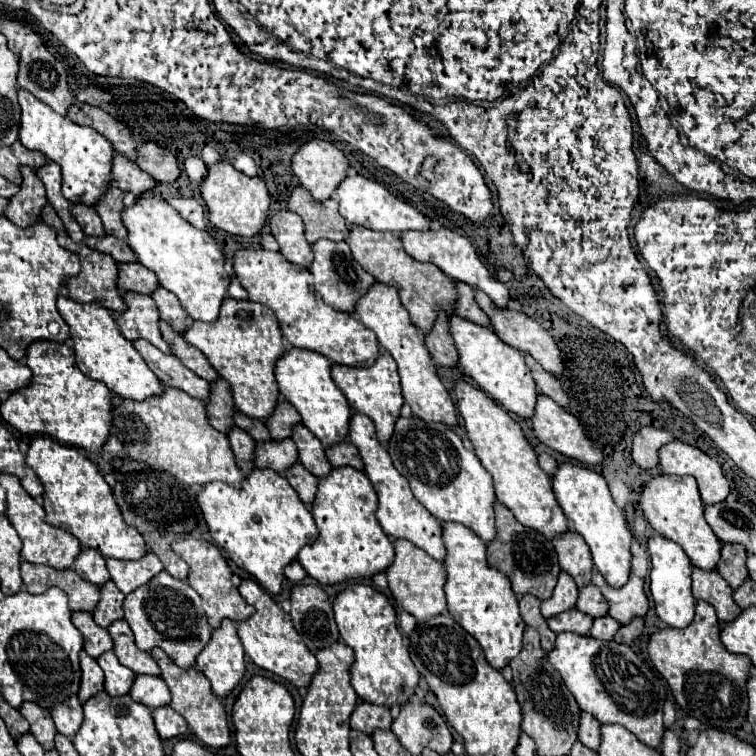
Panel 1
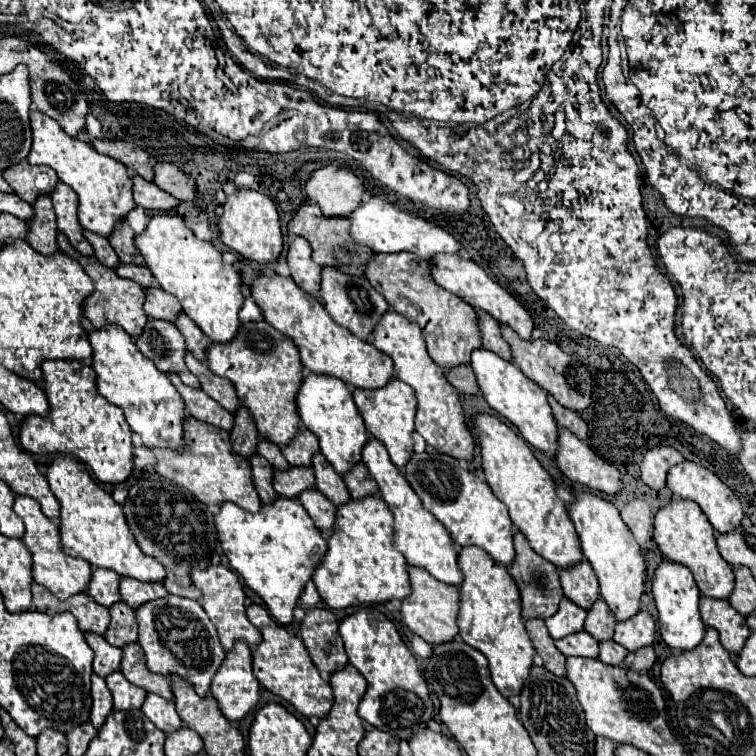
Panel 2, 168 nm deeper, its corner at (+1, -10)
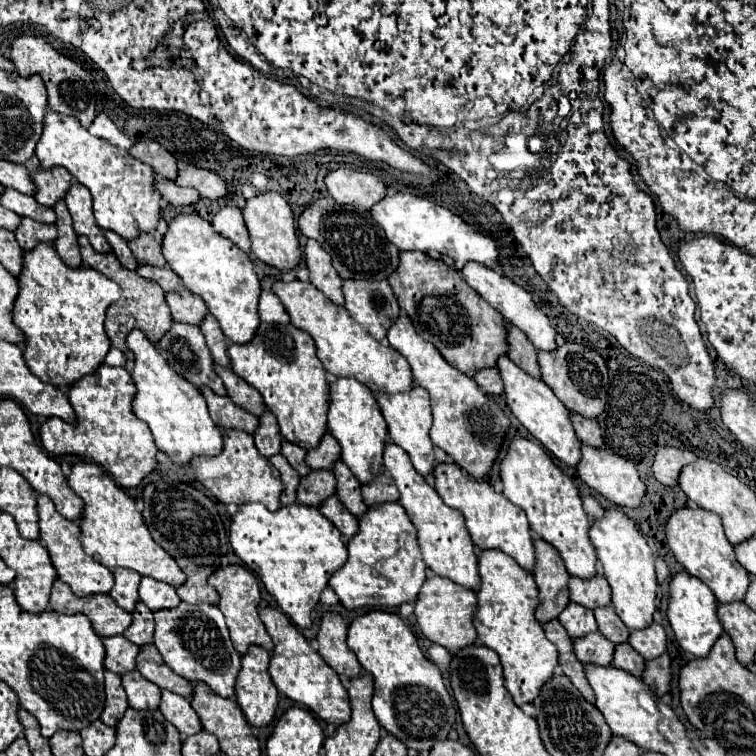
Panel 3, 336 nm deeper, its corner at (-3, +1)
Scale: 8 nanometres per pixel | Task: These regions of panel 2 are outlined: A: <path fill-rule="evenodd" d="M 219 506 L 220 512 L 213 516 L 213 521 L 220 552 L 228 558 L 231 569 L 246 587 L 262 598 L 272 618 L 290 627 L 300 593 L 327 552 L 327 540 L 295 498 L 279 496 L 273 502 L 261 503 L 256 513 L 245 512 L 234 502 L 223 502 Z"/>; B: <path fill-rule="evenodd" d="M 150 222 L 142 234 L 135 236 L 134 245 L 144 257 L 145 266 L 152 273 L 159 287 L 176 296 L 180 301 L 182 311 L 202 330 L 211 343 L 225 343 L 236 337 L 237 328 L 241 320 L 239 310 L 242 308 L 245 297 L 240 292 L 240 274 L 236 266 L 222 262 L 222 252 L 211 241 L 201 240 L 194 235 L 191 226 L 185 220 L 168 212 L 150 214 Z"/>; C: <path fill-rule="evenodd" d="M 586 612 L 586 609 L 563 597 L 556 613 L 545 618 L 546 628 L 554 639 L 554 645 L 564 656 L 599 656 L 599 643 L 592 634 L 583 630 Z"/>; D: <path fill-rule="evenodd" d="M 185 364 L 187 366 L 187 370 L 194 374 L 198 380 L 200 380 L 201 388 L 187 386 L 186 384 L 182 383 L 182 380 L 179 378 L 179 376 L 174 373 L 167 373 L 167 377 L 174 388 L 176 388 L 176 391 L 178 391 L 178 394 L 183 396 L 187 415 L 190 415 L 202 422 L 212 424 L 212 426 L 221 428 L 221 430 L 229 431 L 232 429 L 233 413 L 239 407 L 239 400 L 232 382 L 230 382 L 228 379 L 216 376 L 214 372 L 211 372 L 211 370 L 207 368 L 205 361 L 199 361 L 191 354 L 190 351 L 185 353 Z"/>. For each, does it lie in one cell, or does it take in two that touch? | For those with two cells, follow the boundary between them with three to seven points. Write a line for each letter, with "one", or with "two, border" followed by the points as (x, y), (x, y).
A: one
B: one
C: two, border (582, 629), (568, 633), (554, 639)
D: two, border (201, 388), (208, 396), (215, 399), (232, 413)

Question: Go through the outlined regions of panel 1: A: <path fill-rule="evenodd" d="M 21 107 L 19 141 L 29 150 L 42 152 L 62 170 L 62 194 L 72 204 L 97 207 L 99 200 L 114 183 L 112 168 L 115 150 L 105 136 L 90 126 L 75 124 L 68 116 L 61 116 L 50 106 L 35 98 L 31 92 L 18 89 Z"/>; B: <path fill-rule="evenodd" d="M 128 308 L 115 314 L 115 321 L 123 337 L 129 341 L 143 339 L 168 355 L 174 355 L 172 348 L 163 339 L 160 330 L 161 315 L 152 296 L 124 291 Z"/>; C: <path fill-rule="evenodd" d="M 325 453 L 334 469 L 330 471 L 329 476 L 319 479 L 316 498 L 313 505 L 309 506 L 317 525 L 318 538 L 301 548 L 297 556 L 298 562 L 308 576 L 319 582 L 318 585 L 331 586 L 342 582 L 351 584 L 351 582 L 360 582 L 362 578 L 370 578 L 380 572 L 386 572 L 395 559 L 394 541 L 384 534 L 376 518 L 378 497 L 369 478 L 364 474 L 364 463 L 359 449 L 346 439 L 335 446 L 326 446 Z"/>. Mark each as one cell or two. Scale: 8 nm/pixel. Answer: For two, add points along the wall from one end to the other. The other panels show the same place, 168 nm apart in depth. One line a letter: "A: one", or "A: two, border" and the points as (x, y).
A: one
B: one
C: two, border (334, 468), (350, 466), (363, 471)

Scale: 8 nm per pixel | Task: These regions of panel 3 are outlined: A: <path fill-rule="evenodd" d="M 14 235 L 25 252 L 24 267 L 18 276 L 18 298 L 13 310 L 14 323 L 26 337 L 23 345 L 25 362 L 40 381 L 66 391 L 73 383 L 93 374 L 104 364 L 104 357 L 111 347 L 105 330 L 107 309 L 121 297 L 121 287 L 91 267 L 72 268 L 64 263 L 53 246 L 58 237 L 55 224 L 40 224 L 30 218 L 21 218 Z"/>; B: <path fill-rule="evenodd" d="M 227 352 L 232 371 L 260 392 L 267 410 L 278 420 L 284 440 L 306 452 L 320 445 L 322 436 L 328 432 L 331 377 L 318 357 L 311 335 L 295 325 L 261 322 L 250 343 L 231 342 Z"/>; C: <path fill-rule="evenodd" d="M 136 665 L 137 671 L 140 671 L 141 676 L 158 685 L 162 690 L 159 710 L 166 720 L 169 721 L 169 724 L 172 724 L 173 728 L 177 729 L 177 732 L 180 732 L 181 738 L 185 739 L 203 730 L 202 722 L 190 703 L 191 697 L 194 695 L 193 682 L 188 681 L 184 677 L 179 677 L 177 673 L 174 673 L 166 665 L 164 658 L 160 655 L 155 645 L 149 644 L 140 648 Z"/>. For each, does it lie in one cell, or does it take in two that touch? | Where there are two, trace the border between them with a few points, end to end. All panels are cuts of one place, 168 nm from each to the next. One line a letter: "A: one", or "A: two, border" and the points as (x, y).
A: two, border (52, 244), (39, 243), (31, 251), (24, 251)
B: one
C: two, border (162, 690), (171, 690), (189, 700)

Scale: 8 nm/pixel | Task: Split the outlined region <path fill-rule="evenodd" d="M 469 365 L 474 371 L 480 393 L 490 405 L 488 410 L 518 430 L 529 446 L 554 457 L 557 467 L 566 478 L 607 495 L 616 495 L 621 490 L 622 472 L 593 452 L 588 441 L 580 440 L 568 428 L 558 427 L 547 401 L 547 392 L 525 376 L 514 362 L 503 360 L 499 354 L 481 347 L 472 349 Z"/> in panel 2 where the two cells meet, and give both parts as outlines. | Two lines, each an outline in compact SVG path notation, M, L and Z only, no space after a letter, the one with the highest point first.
M484 347L472 349L469 365L474 371L480 393L490 406L488 410L503 418L505 422L519 431L523 440L539 451L555 457L557 450L558 423L552 415L547 401L547 392L536 382L525 376L512 361L503 360L499 354Z
M558 427L555 461L562 474L607 495L616 495L621 490L622 472L603 460L591 448L588 441L582 441L568 428Z

